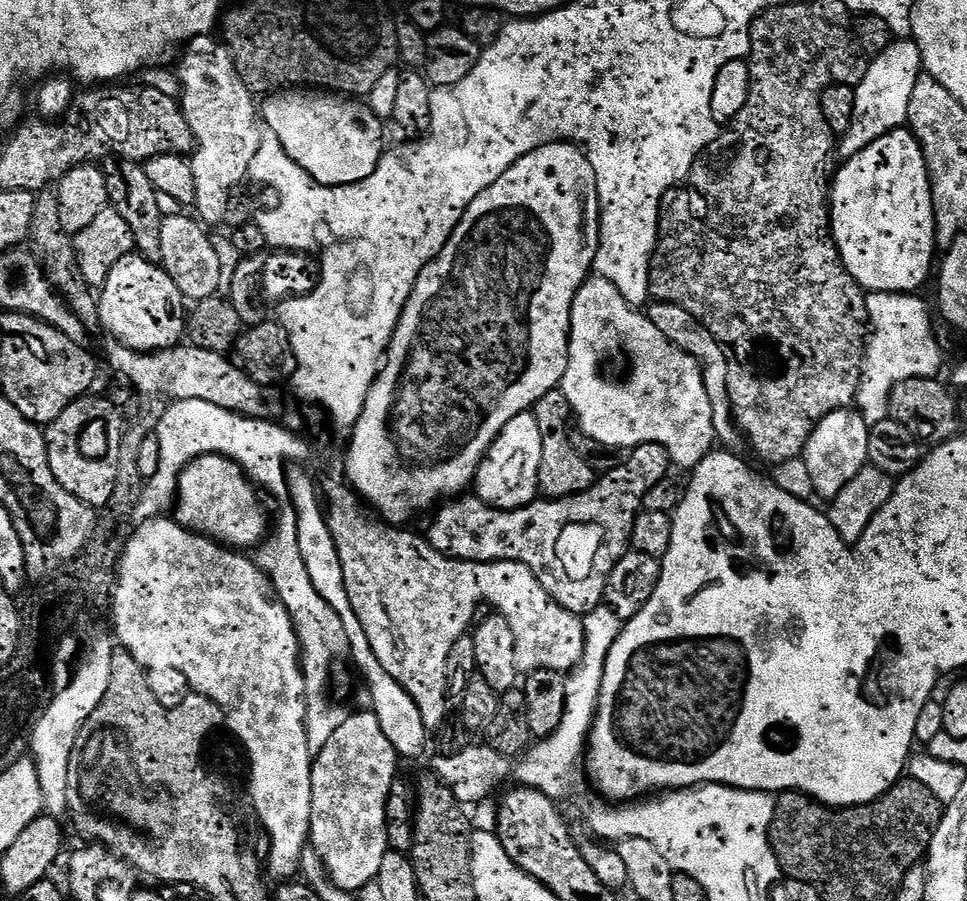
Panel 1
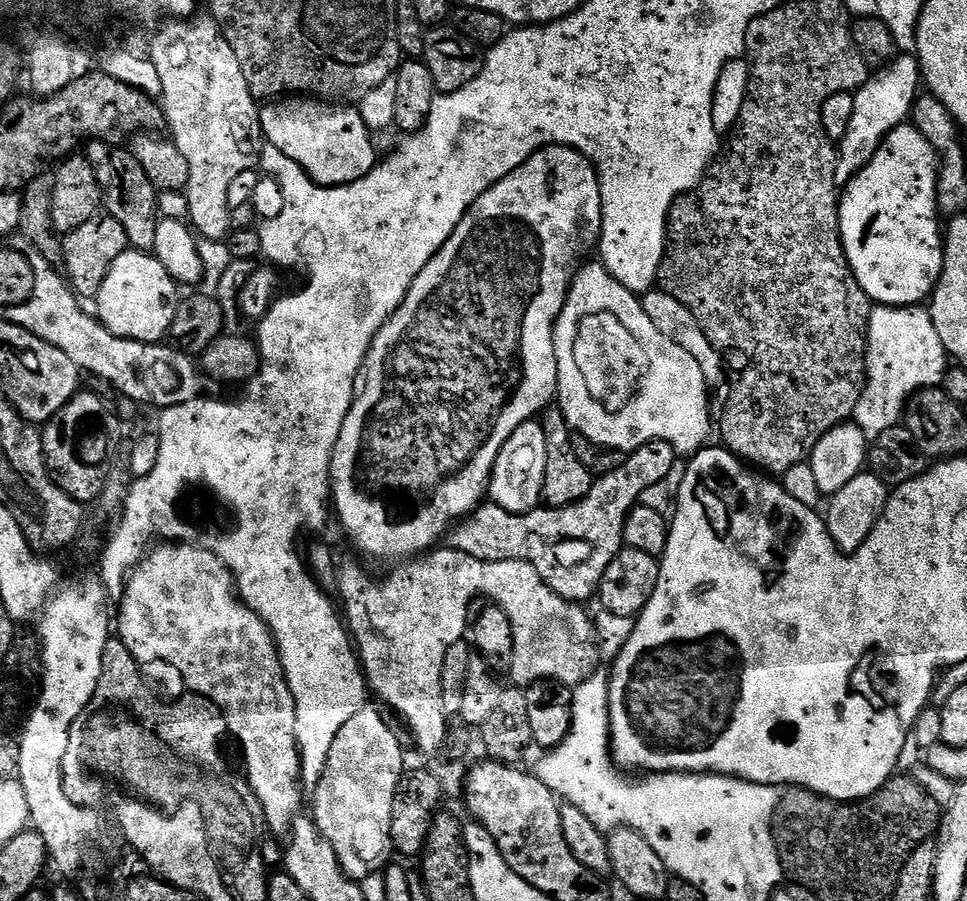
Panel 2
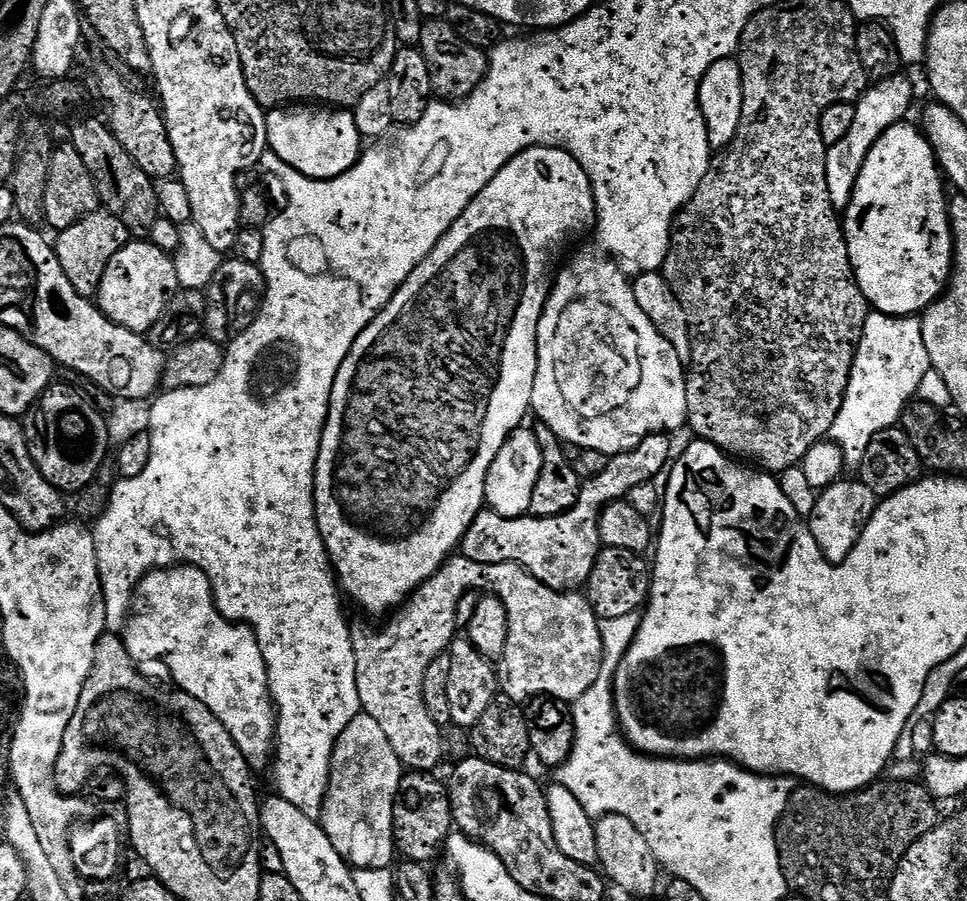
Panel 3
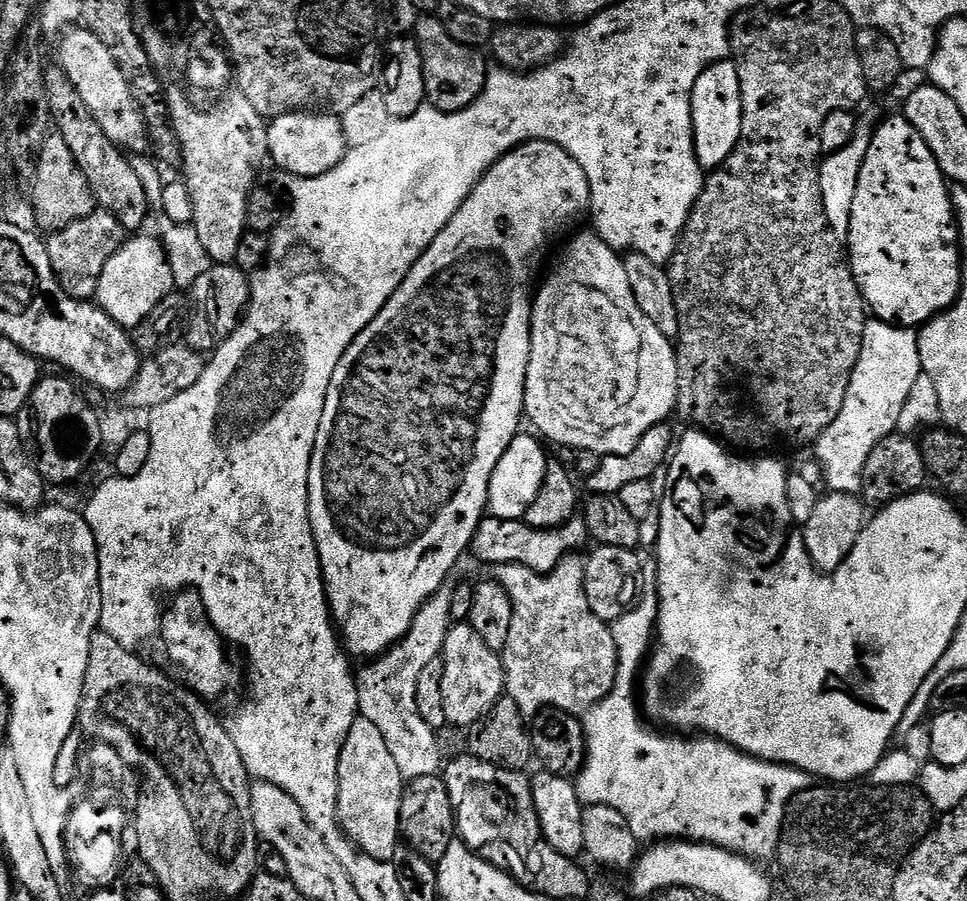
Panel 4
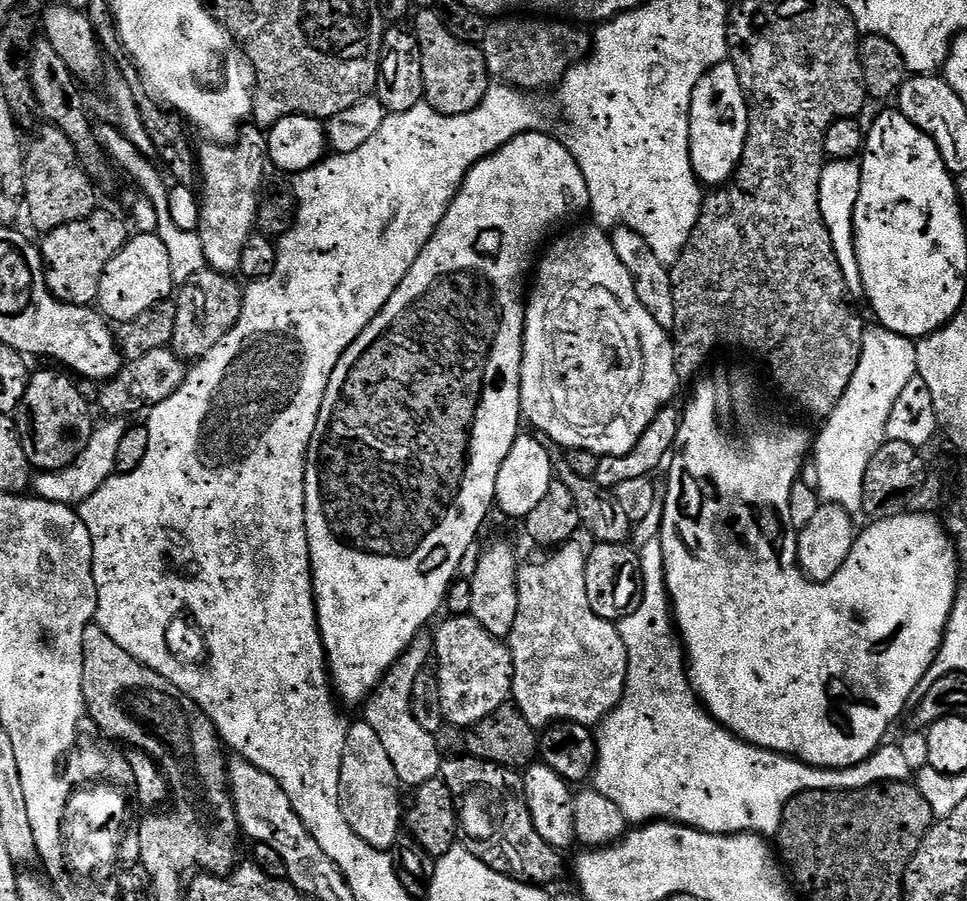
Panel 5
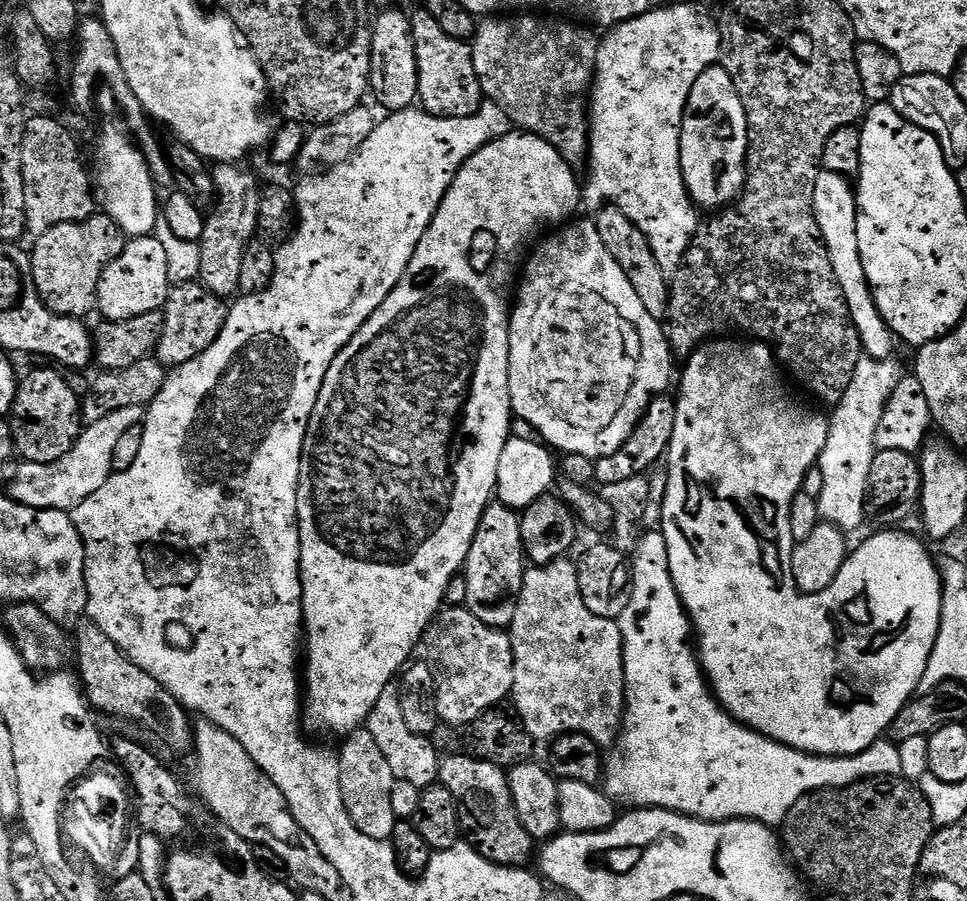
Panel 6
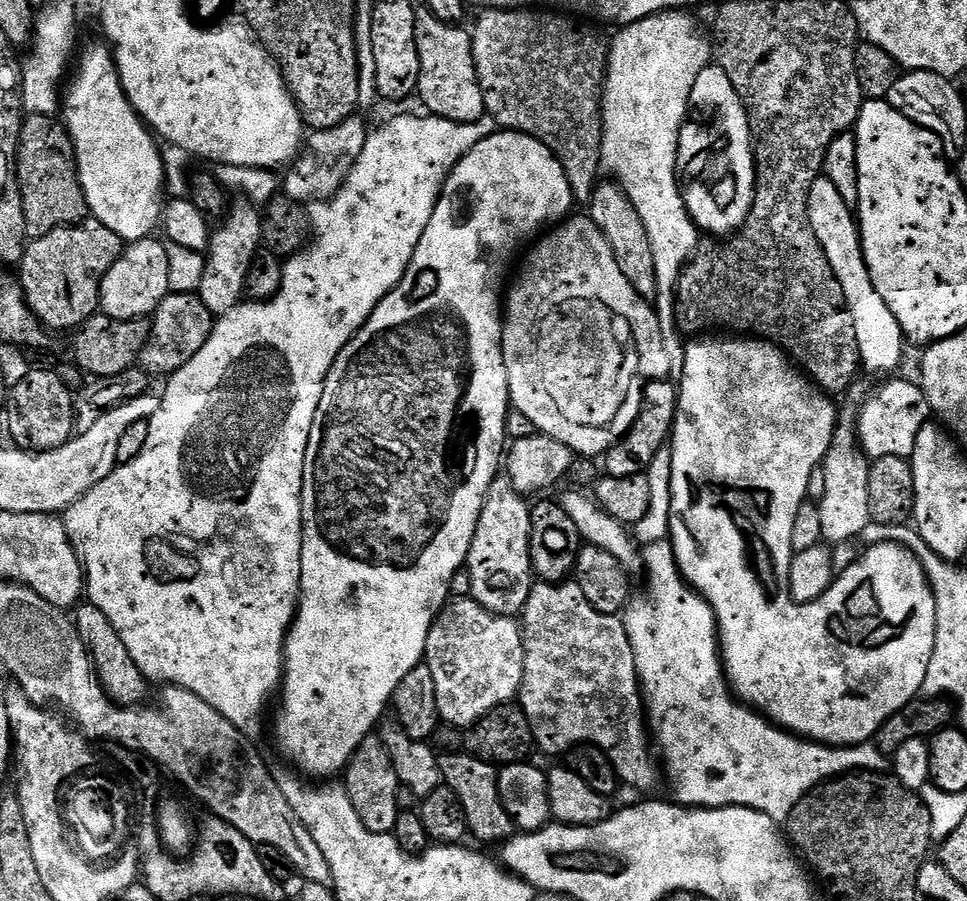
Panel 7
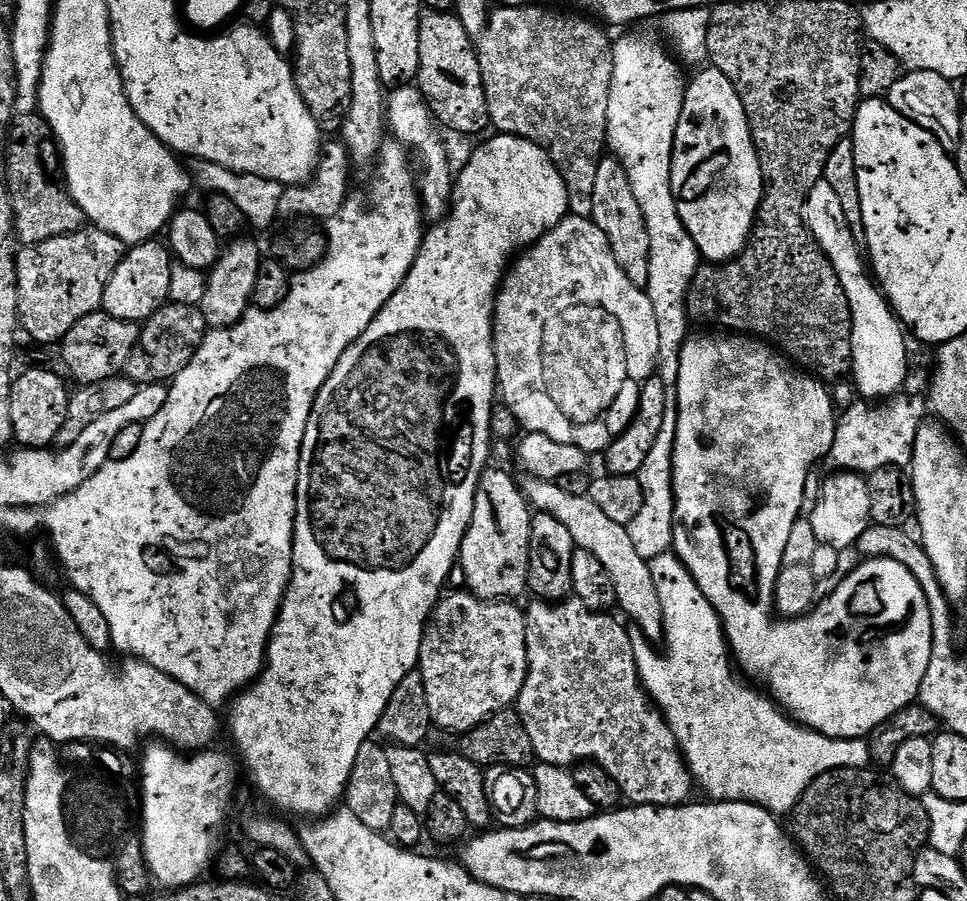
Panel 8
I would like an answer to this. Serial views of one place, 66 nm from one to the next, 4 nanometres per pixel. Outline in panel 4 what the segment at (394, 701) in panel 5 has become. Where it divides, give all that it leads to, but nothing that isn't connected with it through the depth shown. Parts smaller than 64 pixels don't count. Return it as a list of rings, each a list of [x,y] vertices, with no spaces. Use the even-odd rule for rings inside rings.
[[[439,588],[420,607],[408,633],[387,652],[365,663],[368,665],[358,672],[356,689],[359,715],[382,730],[382,738],[386,738],[386,746],[390,746],[390,754],[394,754],[394,762],[398,762],[398,770],[405,781],[435,776],[442,768],[436,729],[425,722],[422,714],[418,714],[418,678],[422,675],[422,669],[443,653],[446,634],[454,623],[450,588]]]

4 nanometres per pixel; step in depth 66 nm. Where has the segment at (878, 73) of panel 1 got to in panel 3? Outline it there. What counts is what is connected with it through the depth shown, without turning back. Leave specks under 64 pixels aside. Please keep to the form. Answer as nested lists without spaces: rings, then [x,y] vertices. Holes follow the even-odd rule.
[[[897,74],[889,79],[877,81],[871,85],[856,103],[826,106],[820,115],[822,142],[829,145],[826,160],[826,182],[831,204],[838,212],[848,207],[852,200],[854,186],[861,174],[862,166],[869,156],[874,143],[889,129],[901,123],[907,116],[914,88],[904,74]]]

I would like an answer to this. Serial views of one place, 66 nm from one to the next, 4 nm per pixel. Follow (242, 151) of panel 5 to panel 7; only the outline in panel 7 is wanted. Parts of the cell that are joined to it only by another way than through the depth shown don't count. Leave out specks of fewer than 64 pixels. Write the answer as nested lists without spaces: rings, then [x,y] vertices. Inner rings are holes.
[[[249,202],[233,203],[223,220],[219,221],[218,230],[211,233],[204,261],[204,277],[201,280],[198,295],[200,301],[210,310],[213,317],[224,316],[245,299],[246,270],[250,270],[250,262],[254,254],[262,247],[260,225],[261,213]]]

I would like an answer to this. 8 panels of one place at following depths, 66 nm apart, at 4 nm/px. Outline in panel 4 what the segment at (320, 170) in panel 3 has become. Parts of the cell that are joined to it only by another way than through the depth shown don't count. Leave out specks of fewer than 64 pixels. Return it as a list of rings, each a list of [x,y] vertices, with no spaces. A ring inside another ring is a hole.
[[[306,110],[275,117],[268,124],[267,146],[269,159],[294,178],[316,177],[326,173],[342,160],[348,149],[345,132],[337,115]]]

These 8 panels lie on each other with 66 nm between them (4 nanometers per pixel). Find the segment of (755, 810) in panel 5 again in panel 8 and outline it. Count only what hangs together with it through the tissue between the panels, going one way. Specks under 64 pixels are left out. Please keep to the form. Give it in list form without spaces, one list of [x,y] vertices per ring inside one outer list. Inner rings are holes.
[[[675,551],[658,554],[649,563],[648,569],[654,578],[654,590],[658,590],[658,602],[662,610],[662,641],[668,647],[668,653],[659,656],[648,645],[651,643],[647,639],[637,639],[632,646],[636,669],[644,691],[676,735],[676,741],[680,743],[680,754],[684,757],[688,771],[692,773],[695,787],[699,791],[701,788],[708,795],[705,797],[716,802],[743,800],[759,804],[773,814],[788,814],[796,807],[798,798],[804,793],[806,786],[814,782],[814,778],[827,772],[837,772],[839,768],[865,768],[869,765],[868,746],[863,739],[830,738],[813,728],[797,724],[791,716],[781,711],[775,700],[750,686],[747,679],[738,675],[730,659],[730,649],[726,643],[724,626],[720,623],[720,615],[714,610],[706,594],[702,594],[698,582],[690,574],[688,567],[677,558]]]

